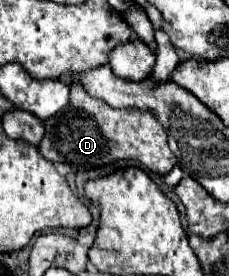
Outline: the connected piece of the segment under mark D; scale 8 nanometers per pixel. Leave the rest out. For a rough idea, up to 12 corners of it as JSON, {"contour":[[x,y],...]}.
{"contour":[[71,83],[43,121],[43,157],[73,171],[133,159],[177,165],[149,111],[113,109]]}

